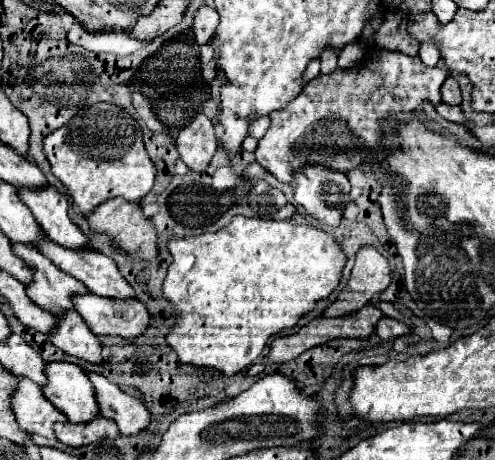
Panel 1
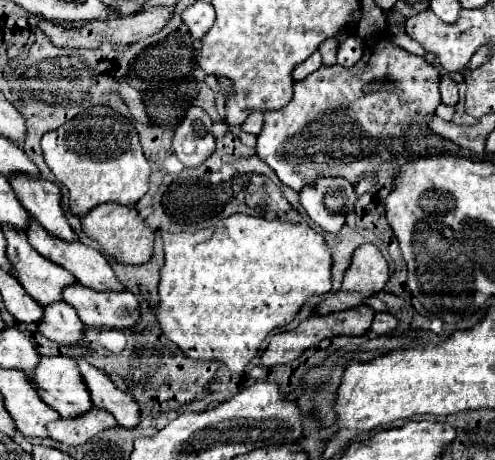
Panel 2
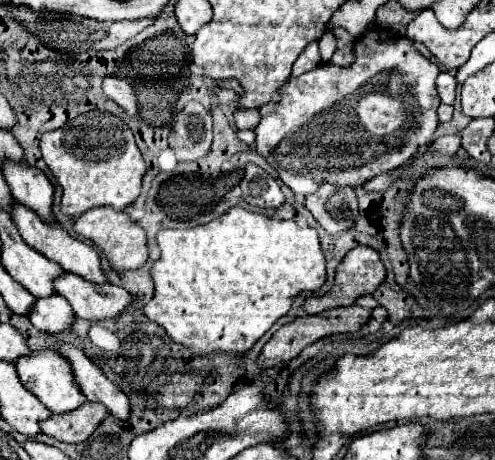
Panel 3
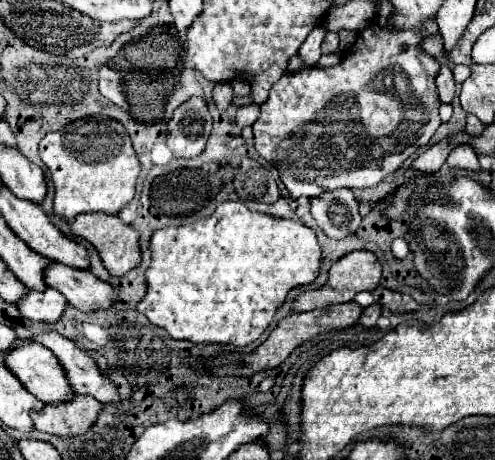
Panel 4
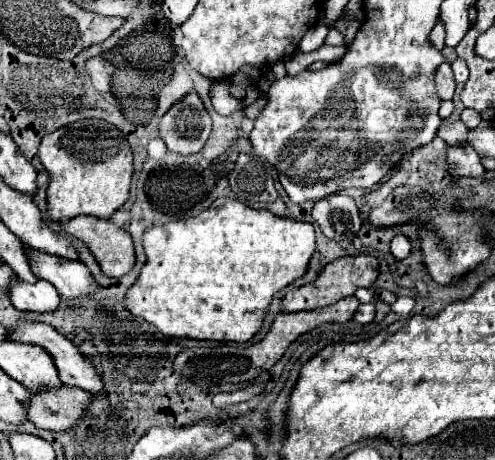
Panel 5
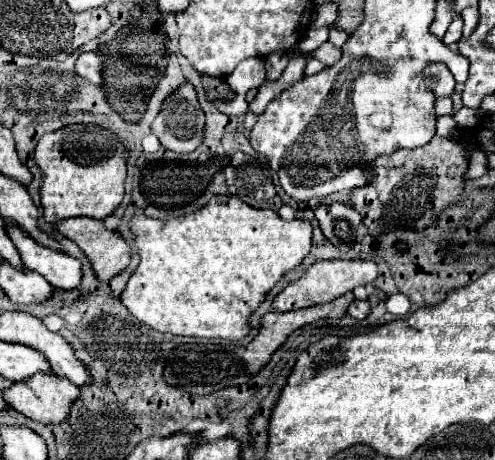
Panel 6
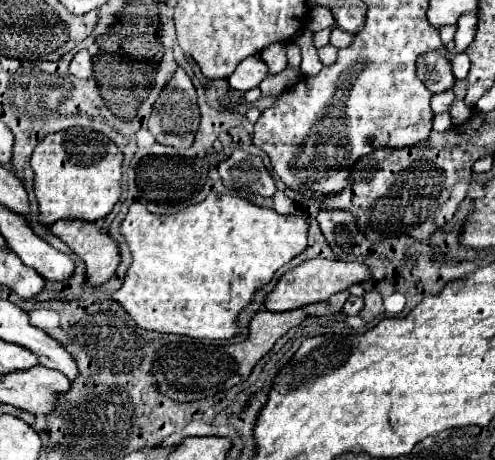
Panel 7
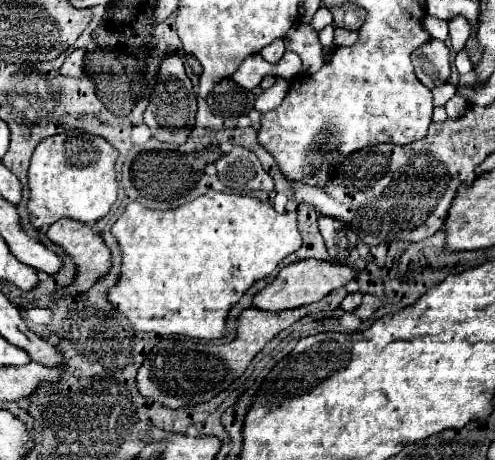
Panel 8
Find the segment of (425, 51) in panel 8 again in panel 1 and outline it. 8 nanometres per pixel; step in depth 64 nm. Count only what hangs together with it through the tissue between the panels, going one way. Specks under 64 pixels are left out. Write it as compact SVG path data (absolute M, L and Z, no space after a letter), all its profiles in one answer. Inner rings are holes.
M448 76L448 80L442 84L442 102L450 104L450 106L458 106L462 102L458 82L452 76Z

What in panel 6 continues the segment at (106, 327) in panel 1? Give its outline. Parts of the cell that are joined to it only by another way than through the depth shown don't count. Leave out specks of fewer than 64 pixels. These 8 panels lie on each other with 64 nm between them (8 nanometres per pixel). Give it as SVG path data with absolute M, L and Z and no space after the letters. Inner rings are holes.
M4 224L8 236L14 240L14 246L20 252L22 264L40 276L44 276L54 288L70 290L80 284L82 272L80 272L80 260L64 254L64 252L52 252L50 248L44 248L42 244L36 244L32 236L28 236L20 228L12 228L10 224Z

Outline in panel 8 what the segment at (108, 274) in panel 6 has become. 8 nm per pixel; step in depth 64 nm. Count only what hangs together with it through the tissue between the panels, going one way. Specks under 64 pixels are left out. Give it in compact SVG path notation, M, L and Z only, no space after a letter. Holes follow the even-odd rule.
M62 218L58 222L54 222L50 228L48 228L48 238L58 244L60 248L64 248L64 252L72 258L72 262L76 264L76 276L72 280L70 286L66 288L60 288L56 294L52 294L54 300L60 300L60 298L68 298L68 296L76 296L80 292L86 292L100 276L104 276L108 270L110 270L110 250L104 246L102 242L102 236L96 234L92 228L88 228L86 224L82 222L76 222L76 220L70 220L70 218Z

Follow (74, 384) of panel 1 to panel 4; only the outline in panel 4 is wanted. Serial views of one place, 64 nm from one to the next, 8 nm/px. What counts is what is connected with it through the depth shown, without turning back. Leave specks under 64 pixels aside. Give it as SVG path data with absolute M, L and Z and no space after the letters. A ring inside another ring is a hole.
M24 342L12 352L2 354L14 376L46 404L60 404L72 396L72 388L64 378L58 358L42 344Z

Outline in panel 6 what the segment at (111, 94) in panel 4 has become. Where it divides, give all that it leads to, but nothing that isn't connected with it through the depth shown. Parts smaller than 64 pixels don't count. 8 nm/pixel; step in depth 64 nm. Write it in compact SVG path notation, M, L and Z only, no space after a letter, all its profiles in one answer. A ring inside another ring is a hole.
M93 52L80 54L75 65L76 73L96 86L102 86L100 68L102 68L102 58Z

